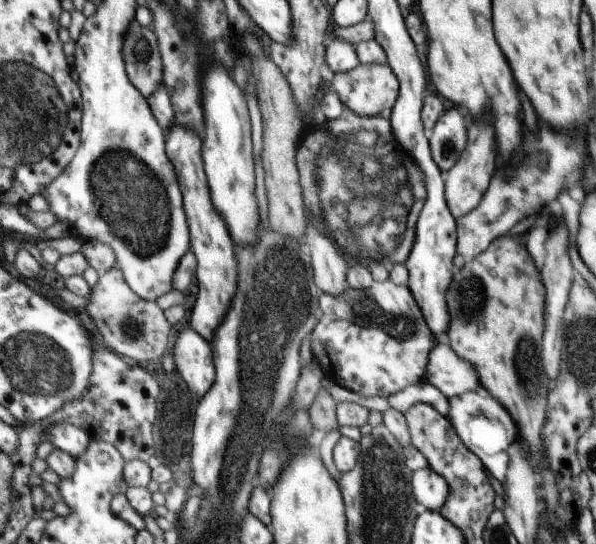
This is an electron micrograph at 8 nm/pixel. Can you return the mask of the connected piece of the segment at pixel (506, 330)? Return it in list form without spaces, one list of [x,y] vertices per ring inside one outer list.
[[[526,235],[522,237],[496,237],[480,255],[464,262],[454,275],[454,291],[450,291],[450,311],[454,311],[454,331],[447,335],[450,347],[463,360],[470,362],[479,373],[482,390],[486,390],[496,401],[499,401],[512,416],[519,431],[519,442],[529,451],[529,464],[537,475],[539,483],[539,499],[541,511],[548,513],[552,522],[554,509],[558,505],[558,491],[554,487],[554,474],[545,467],[541,455],[539,435],[544,425],[544,409],[548,401],[552,380],[544,377],[540,369],[540,337],[542,329],[546,327],[546,311],[544,301],[544,287],[538,279],[538,271],[532,263],[532,257],[524,249]]]

